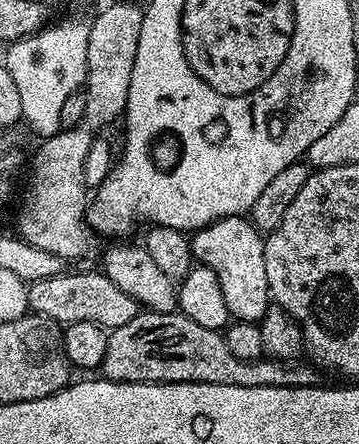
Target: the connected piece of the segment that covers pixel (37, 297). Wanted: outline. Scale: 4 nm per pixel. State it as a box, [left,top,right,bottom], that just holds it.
[28,272,139,331]

